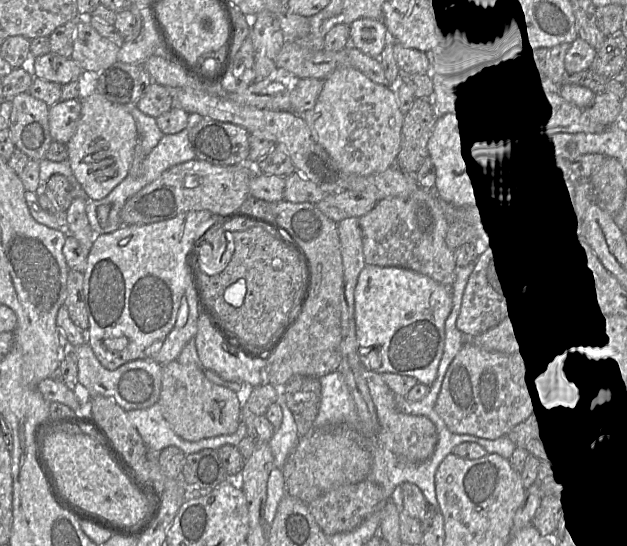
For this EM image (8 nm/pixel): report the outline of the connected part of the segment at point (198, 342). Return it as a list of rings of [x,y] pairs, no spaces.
[[[200,312],[194,343],[203,369],[212,370],[224,380],[245,383],[251,387],[266,382],[263,363],[255,362],[227,345]]]

